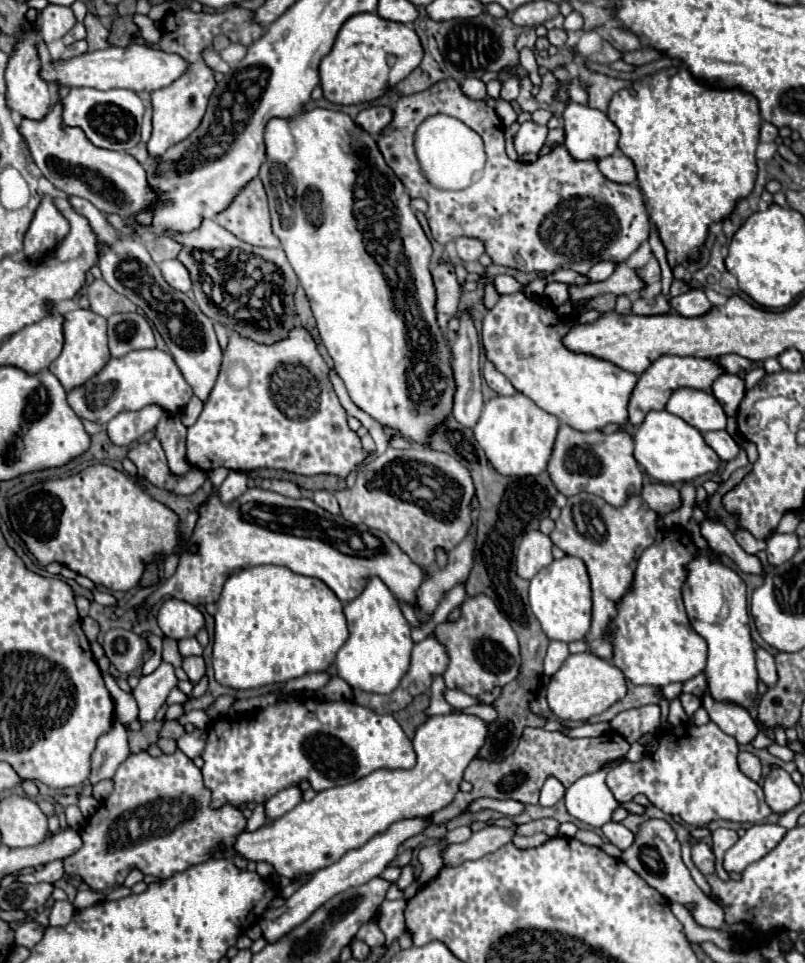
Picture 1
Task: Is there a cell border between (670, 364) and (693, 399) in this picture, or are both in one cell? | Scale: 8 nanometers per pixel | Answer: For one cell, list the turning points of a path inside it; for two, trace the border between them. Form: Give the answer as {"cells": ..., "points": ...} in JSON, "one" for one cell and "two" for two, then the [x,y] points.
{"cells":"two","points":[[665,410],[665,406],[668,402],[668,399],[672,396],[672,393],[676,391],[676,389],[690,388],[706,390]]}

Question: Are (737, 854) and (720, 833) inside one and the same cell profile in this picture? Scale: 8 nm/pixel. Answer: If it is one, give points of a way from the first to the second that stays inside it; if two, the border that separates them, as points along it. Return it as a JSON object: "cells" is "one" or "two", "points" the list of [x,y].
{"cells":"two","points":[[729,872],[723,866],[724,855],[732,845],[736,844],[739,836]]}

